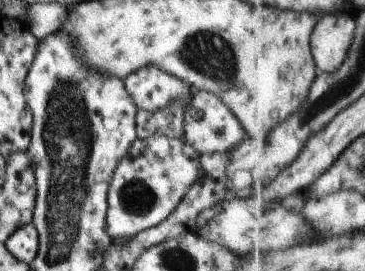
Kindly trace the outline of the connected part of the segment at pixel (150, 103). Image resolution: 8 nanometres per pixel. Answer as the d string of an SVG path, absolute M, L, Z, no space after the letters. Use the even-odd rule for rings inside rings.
M152 65L141 67L123 80L124 89L139 110L158 111L195 90L176 76Z

